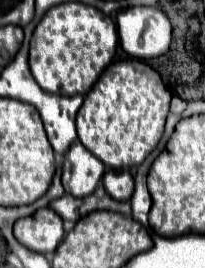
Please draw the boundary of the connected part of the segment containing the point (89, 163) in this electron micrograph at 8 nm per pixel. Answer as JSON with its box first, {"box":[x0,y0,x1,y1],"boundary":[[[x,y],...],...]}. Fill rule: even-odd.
{"box":[61,140,103,198],"boundary":[[[75,140],[65,152],[61,184],[67,194],[83,198],[95,190],[103,172],[103,162],[89,154],[89,150],[85,150],[85,146],[81,146],[79,140]]]}

